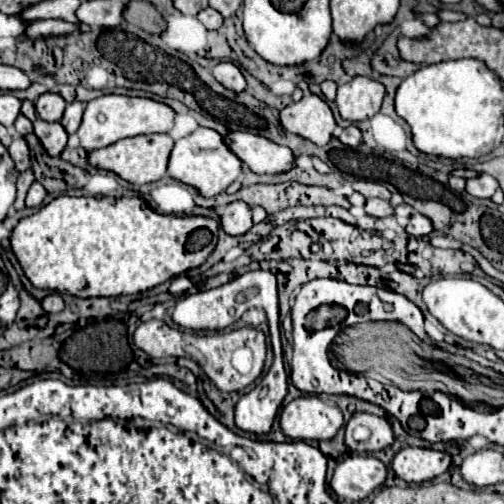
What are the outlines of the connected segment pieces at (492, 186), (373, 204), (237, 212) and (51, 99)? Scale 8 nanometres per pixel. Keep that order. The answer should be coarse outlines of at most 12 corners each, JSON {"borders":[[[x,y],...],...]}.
{"borders":[[[491,175],[467,179],[467,193],[491,199],[499,183]],[[367,199],[365,213],[373,217],[393,215],[383,199]],[[243,201],[223,209],[221,227],[227,235],[251,229],[251,209]],[[43,93],[35,111],[43,121],[61,121],[65,99]]]}

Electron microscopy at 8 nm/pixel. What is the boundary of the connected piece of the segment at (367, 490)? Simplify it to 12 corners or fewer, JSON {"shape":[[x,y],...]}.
{"shape":[[357,454],[335,467],[339,499],[367,499],[387,479],[387,465]]}

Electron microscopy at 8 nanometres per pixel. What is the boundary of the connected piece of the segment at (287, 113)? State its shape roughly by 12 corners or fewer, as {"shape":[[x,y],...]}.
{"shape":[[313,93],[283,107],[289,133],[315,145],[333,137],[329,105]]}

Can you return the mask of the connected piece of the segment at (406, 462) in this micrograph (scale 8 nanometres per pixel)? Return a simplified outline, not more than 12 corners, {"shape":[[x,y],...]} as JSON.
{"shape":[[401,449],[391,467],[407,483],[429,481],[451,467],[447,451]]}

